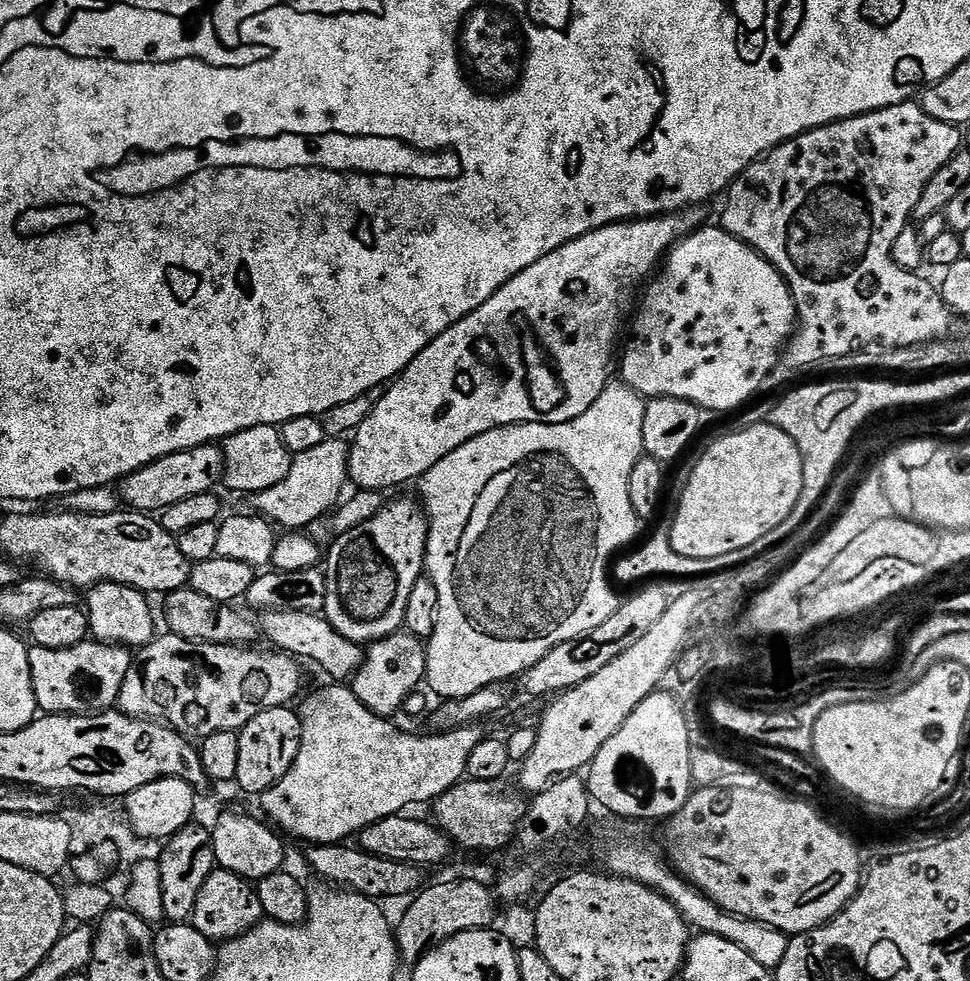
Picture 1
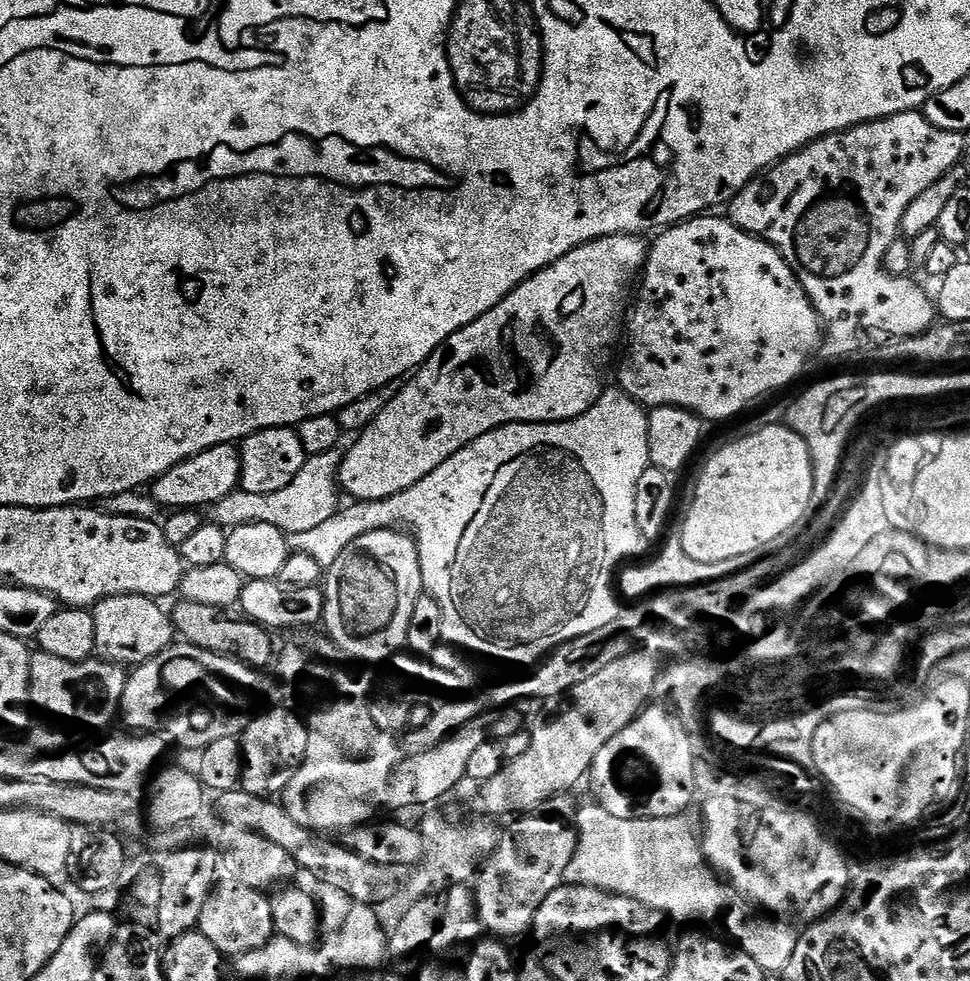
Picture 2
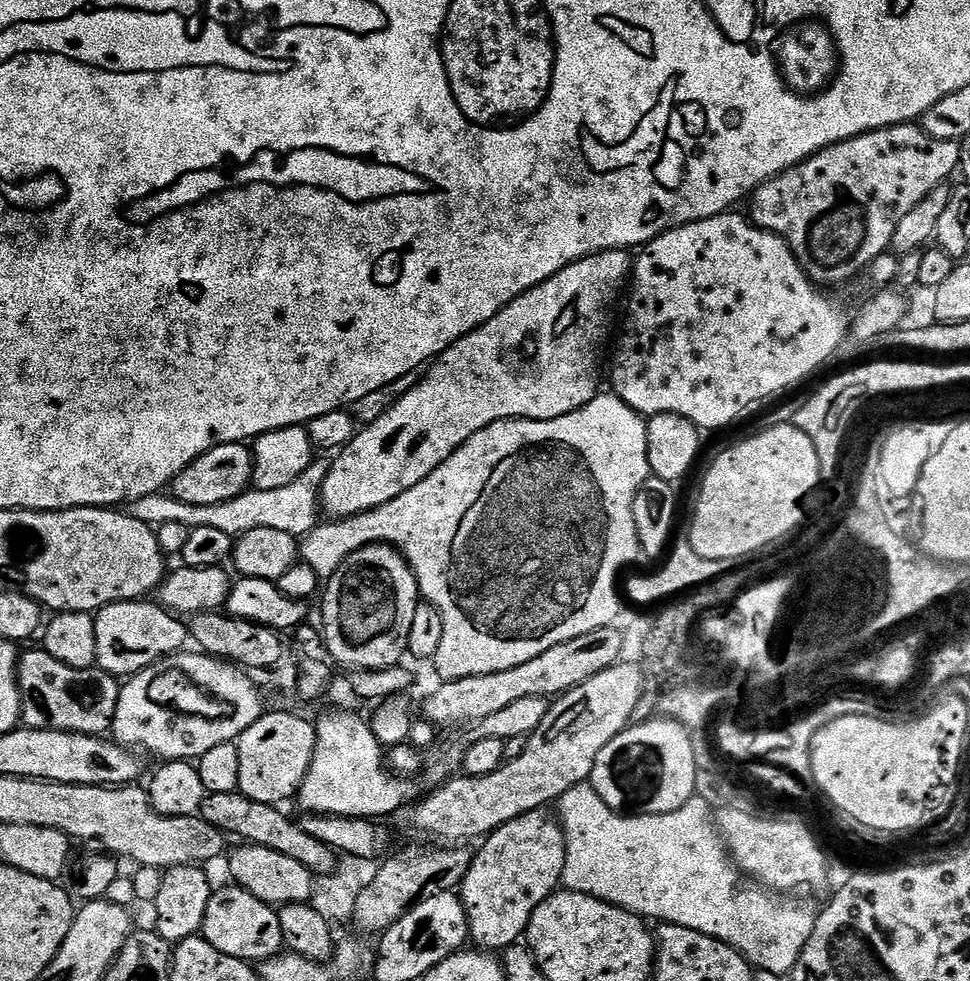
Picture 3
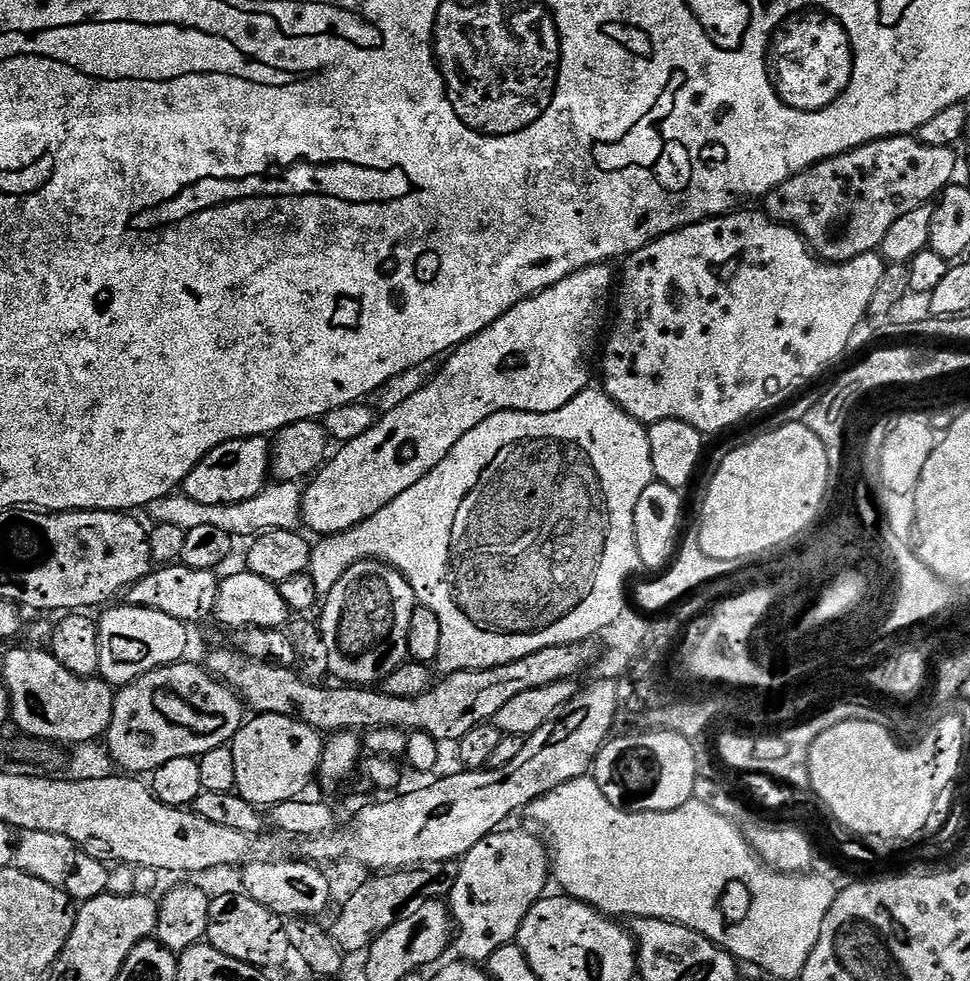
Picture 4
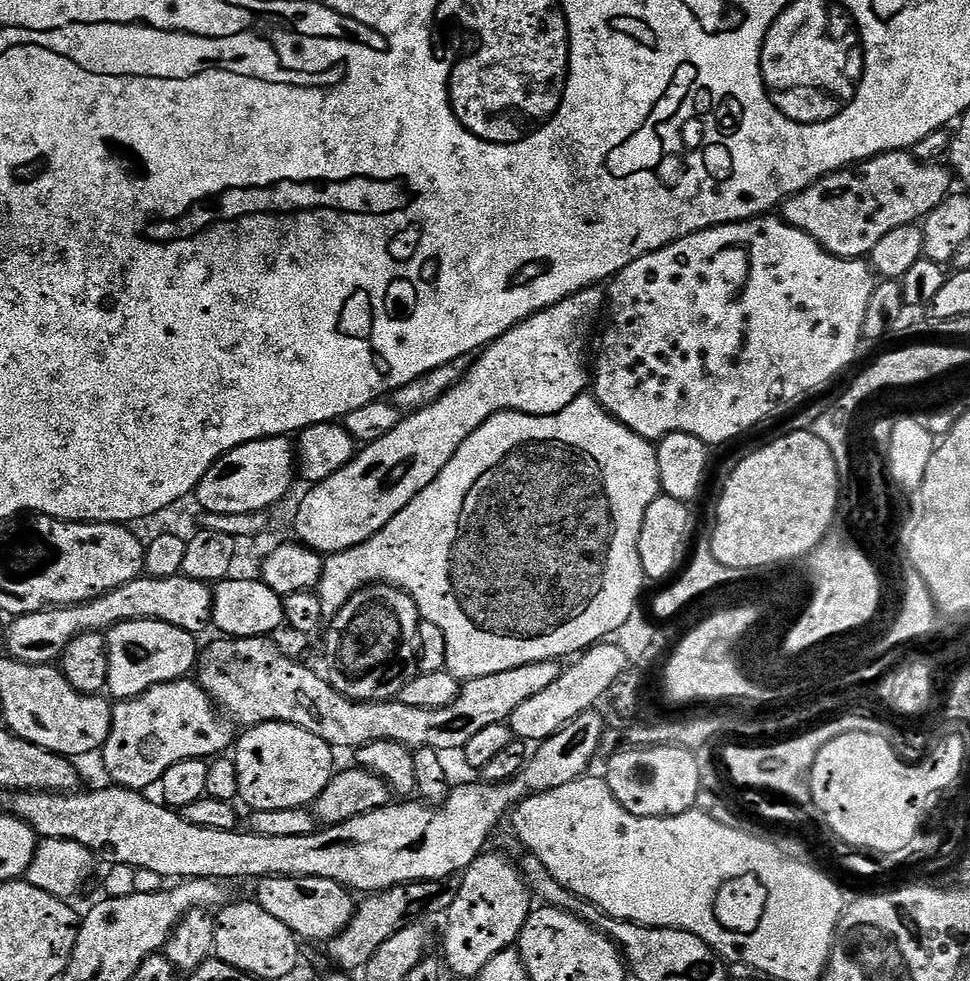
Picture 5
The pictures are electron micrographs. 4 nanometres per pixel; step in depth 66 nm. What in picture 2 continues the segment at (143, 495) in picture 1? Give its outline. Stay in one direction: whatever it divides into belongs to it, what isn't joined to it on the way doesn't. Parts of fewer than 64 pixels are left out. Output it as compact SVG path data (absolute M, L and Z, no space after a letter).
M235 443L216 444L166 470L150 485L150 495L161 509L204 510L226 498L240 486L240 453Z

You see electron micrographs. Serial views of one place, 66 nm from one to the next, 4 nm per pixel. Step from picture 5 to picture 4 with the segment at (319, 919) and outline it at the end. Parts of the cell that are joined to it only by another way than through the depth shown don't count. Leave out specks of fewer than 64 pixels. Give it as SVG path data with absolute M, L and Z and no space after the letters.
M299 859L279 860L278 862L254 862L243 865L239 873L244 895L262 902L266 910L285 918L316 918L319 912L328 908L328 900L333 899L333 885L319 872L312 862Z

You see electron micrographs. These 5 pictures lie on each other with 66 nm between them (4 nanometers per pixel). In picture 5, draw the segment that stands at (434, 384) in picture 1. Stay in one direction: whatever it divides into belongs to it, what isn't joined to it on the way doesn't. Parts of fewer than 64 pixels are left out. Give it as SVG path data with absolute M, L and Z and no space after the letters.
M599 287L585 288L582 292L575 292L557 304L534 313L499 336L471 361L473 364L466 368L454 387L417 412L407 413L400 419L398 426L394 426L388 434L382 434L382 438L363 445L351 462L330 474L330 478L315 481L296 508L295 539L321 554L353 548L384 528L394 514L398 514L417 494L426 490L426 486L438 478L446 462L450 462L458 446L462 446L462 442L466 442L466 438L470 438L470 434L474 434L474 430L478 430L478 426L485 424L492 416L499 412L552 416L570 406L574 398L585 395L587 388L584 387L587 384L589 387L590 372L584 369L584 335L588 332L588 323L599 312L601 315L605 300L605 293Z

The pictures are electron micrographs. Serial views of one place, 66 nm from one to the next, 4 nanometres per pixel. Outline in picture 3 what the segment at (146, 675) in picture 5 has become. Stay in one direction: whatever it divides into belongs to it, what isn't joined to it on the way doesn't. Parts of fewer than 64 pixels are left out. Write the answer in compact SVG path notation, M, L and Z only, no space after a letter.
M143 599L123 600L117 604L107 604L95 613L96 664L111 676L135 676L142 669L163 660L165 656L181 651L189 643L189 629L183 619L177 618L159 603L146 603L150 602Z

